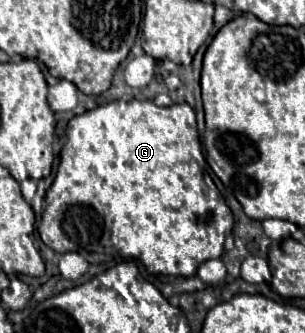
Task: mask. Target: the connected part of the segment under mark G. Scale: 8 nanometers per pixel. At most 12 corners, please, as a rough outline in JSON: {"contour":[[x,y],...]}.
{"contour":[[196,113],[68,123],[40,239],[196,275],[232,211]]}

